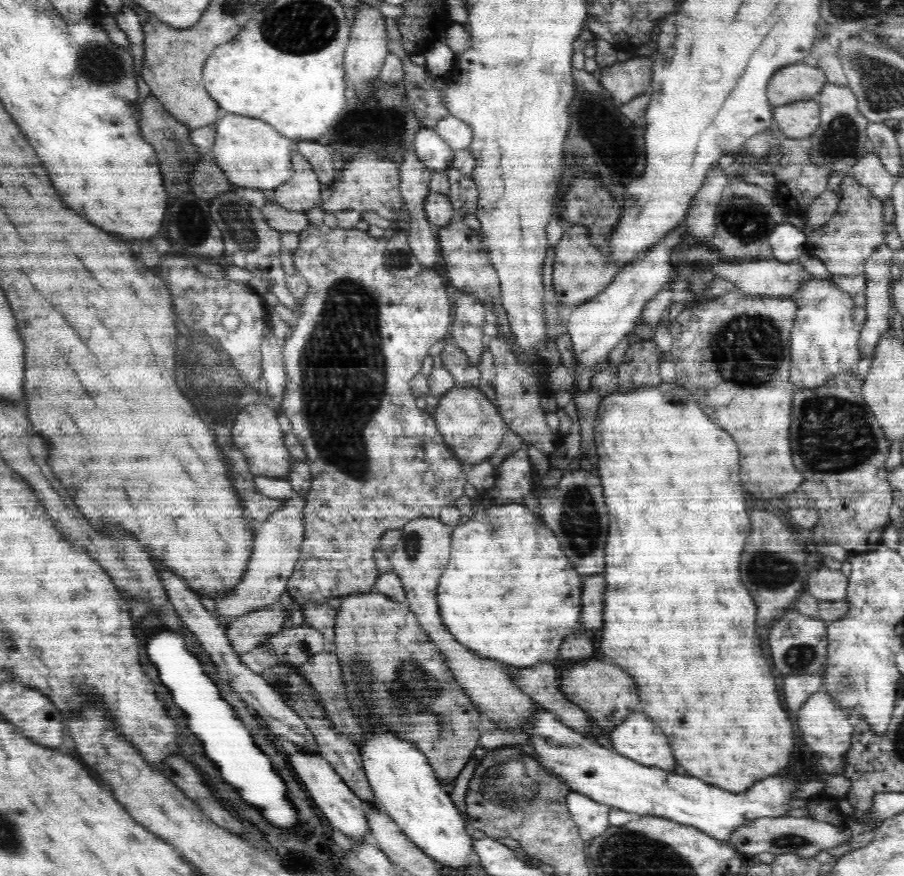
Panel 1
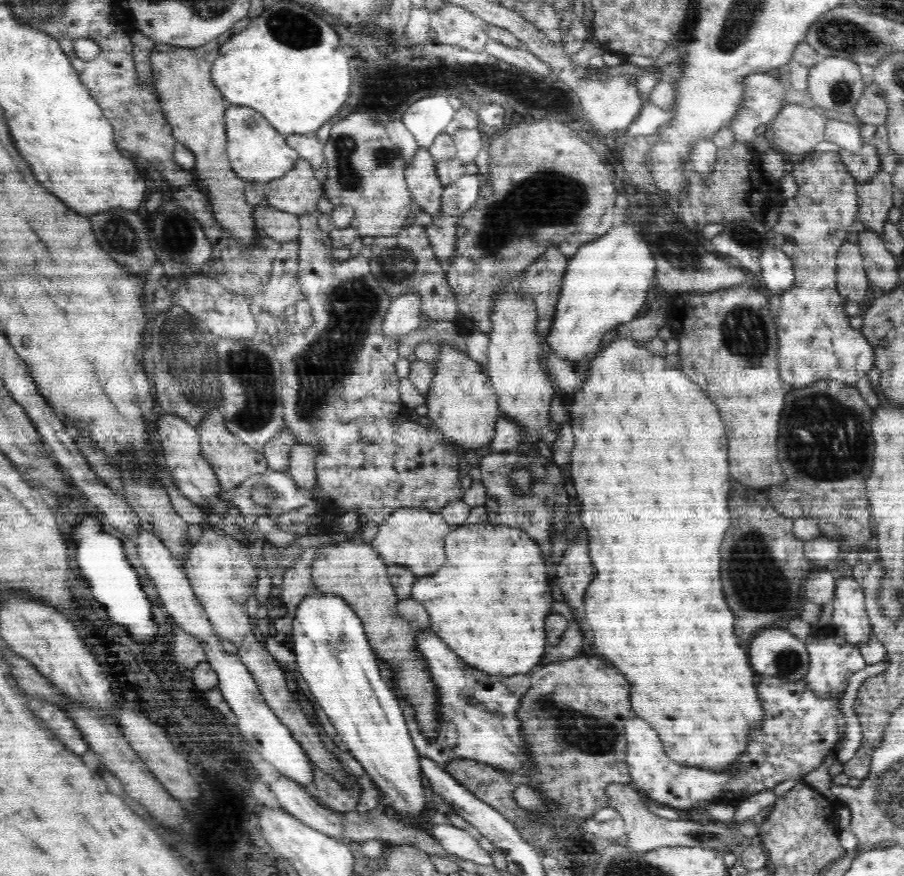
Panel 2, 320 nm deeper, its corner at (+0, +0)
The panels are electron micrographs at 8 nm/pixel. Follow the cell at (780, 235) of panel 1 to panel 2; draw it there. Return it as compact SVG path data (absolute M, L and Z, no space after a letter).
M768 246L763 250L759 263L764 278L761 289L769 296L778 296L794 284L793 261L782 249Z

